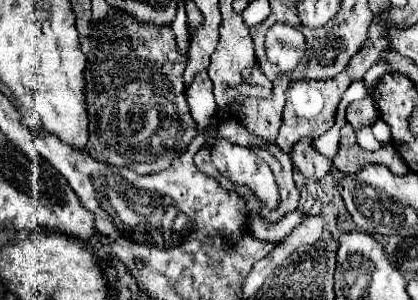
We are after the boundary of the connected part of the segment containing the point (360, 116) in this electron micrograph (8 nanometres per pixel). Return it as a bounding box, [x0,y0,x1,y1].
[345,97,379,127]

